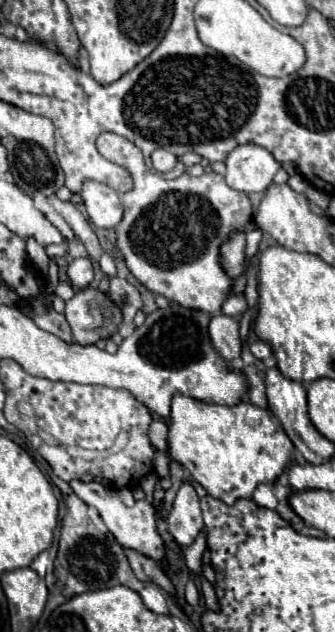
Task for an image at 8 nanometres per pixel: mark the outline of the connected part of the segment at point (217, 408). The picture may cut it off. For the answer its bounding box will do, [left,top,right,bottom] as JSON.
[169,393,291,505]

